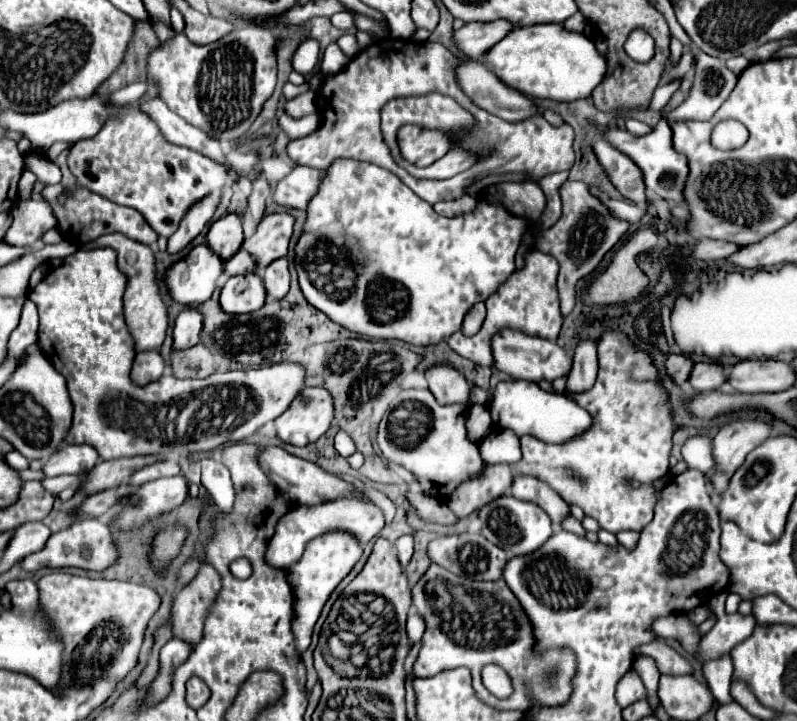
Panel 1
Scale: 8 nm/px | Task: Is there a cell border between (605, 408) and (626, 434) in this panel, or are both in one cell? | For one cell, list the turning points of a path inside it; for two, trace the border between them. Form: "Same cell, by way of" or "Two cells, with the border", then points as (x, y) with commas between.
Same cell, by way of (611, 425)

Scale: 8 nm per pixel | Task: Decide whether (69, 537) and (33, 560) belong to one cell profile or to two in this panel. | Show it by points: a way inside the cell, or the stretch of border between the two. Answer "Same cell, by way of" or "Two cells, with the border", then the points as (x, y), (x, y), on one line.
Same cell, by way of (56, 543), (39, 556)

